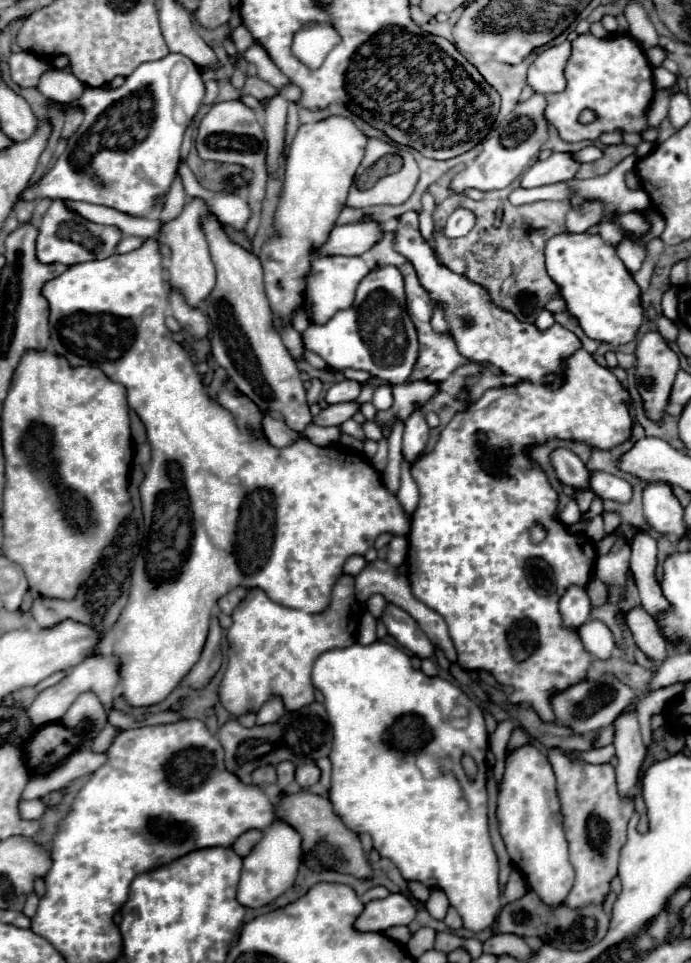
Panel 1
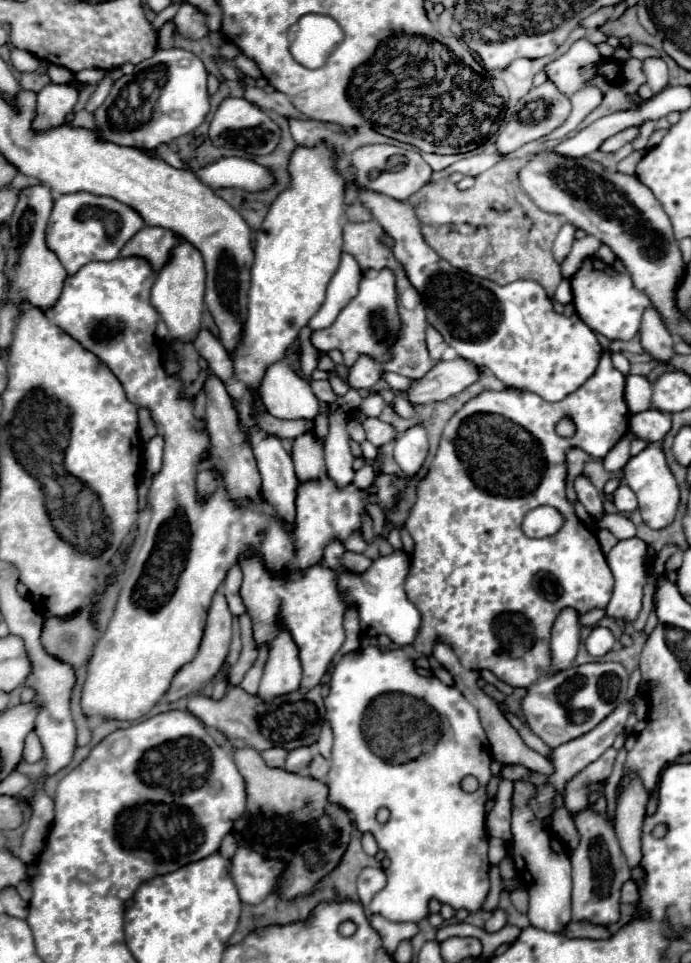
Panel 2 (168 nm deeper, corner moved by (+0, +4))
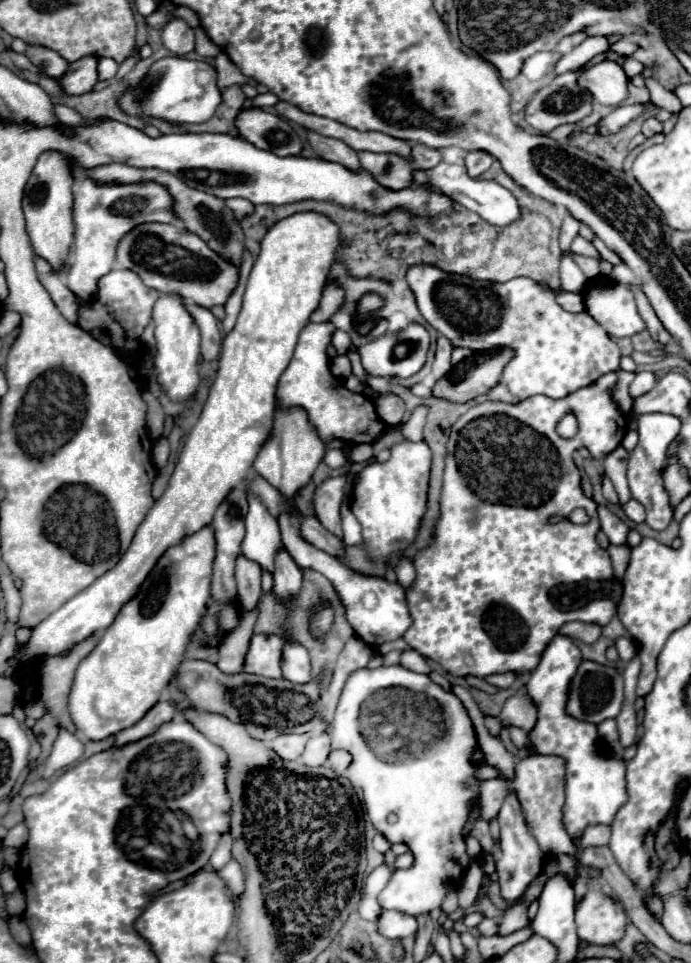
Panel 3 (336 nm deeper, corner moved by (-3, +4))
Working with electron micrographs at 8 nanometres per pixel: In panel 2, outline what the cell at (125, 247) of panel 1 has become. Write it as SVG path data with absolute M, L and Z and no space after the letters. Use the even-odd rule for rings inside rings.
M143 226L121 250L121 256L141 256L149 260L153 270L159 270L167 258L171 248L179 242L175 232Z

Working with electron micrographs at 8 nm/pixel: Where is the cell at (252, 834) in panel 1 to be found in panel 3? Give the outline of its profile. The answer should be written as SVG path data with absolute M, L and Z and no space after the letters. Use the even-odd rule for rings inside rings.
M224 834L224 836L220 838L220 842L218 842L212 858L210 858L210 866L212 866L214 870L220 870L220 866L224 866L226 862L232 860L230 850L232 850L232 836L230 836L230 834Z

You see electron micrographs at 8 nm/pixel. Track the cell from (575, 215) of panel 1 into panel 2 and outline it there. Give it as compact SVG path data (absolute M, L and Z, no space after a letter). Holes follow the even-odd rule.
M569 222L559 230L559 236L557 236L555 246L553 246L553 254L555 254L557 262L561 262L569 254L571 246L573 246L573 240L575 240L575 232L577 232L577 228Z

